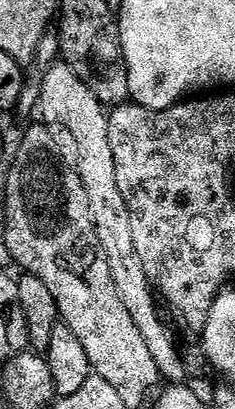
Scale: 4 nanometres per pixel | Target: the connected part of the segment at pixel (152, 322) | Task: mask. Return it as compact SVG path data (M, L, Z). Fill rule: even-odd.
M54 64L44 71L42 77L40 116L40 121L44 125L50 128L62 126L73 137L73 142L77 145L75 169L83 180L83 188L87 190L97 245L101 247L103 256L107 256L107 264L111 268L119 300L123 300L123 308L127 308L131 320L135 320L135 328L139 328L143 341L147 343L147 349L151 351L151 357L155 359L155 368L159 368L162 379L169 384L184 383L185 362L177 351L177 342L173 339L168 324L161 319L162 307L159 305L158 295L149 285L147 272L143 272L139 252L135 252L127 200L123 200L119 180L115 176L115 156L111 152L109 114L106 107L102 106L95 92L91 92L91 88L87 88L87 84L83 84L83 80L75 76L70 66Z

